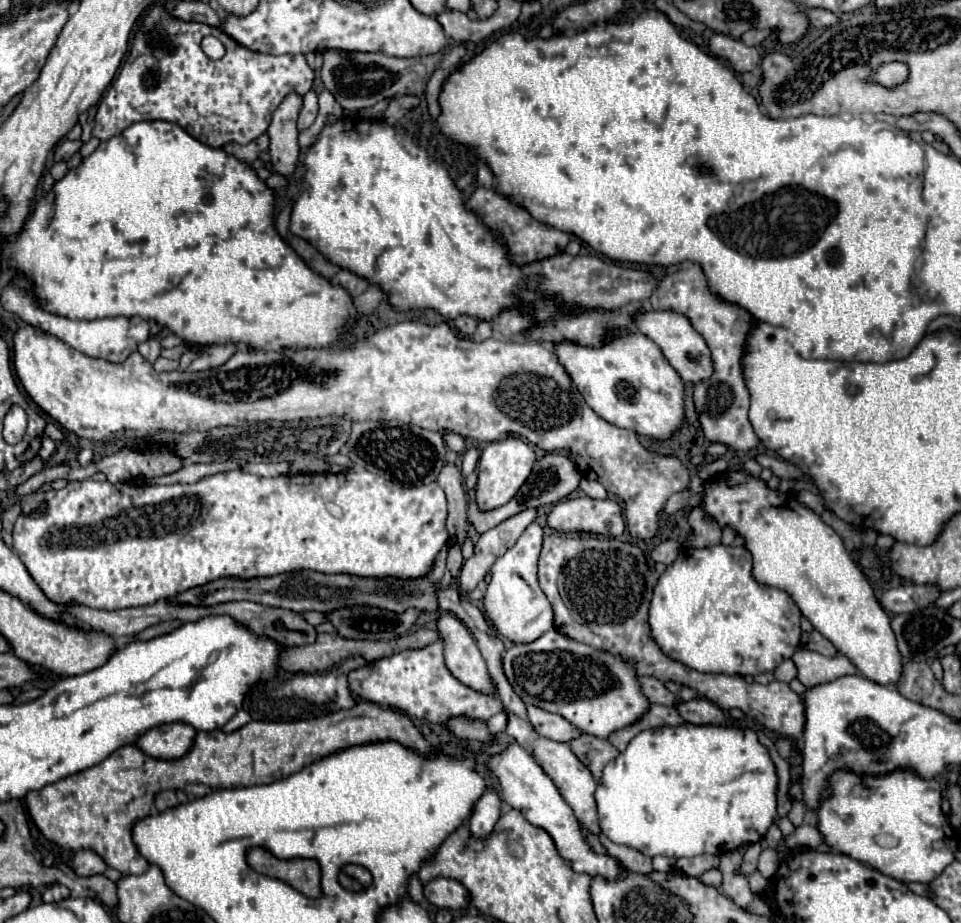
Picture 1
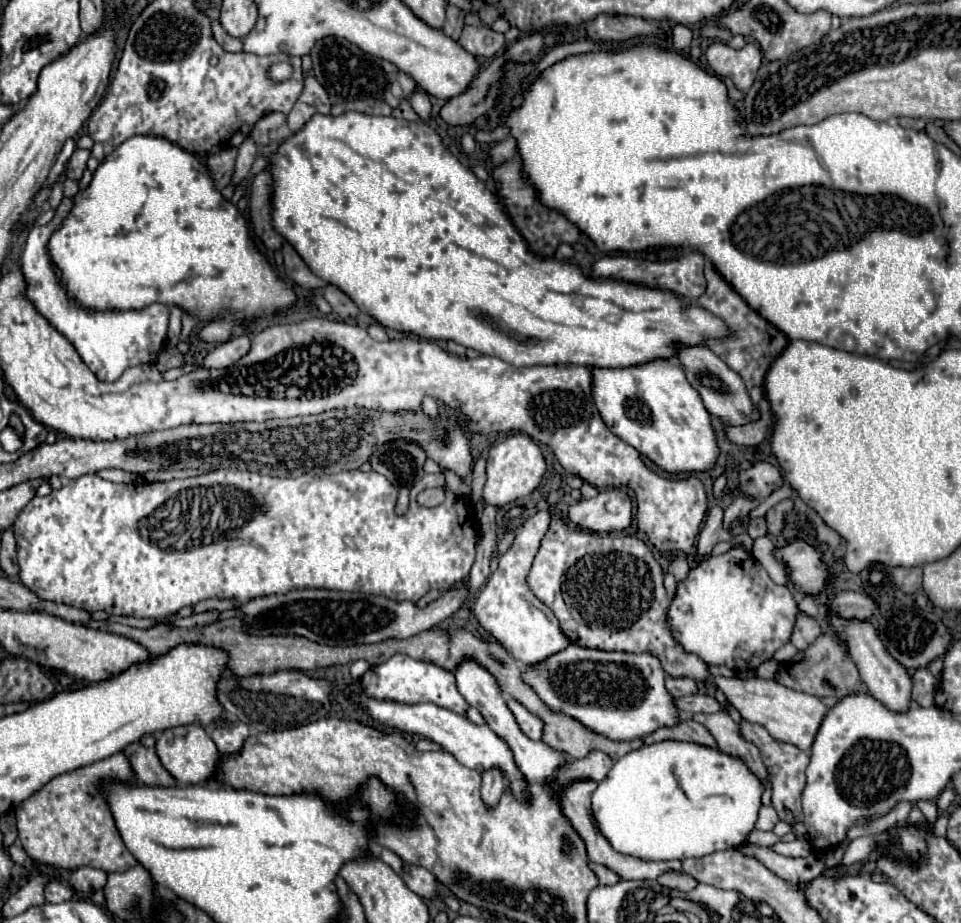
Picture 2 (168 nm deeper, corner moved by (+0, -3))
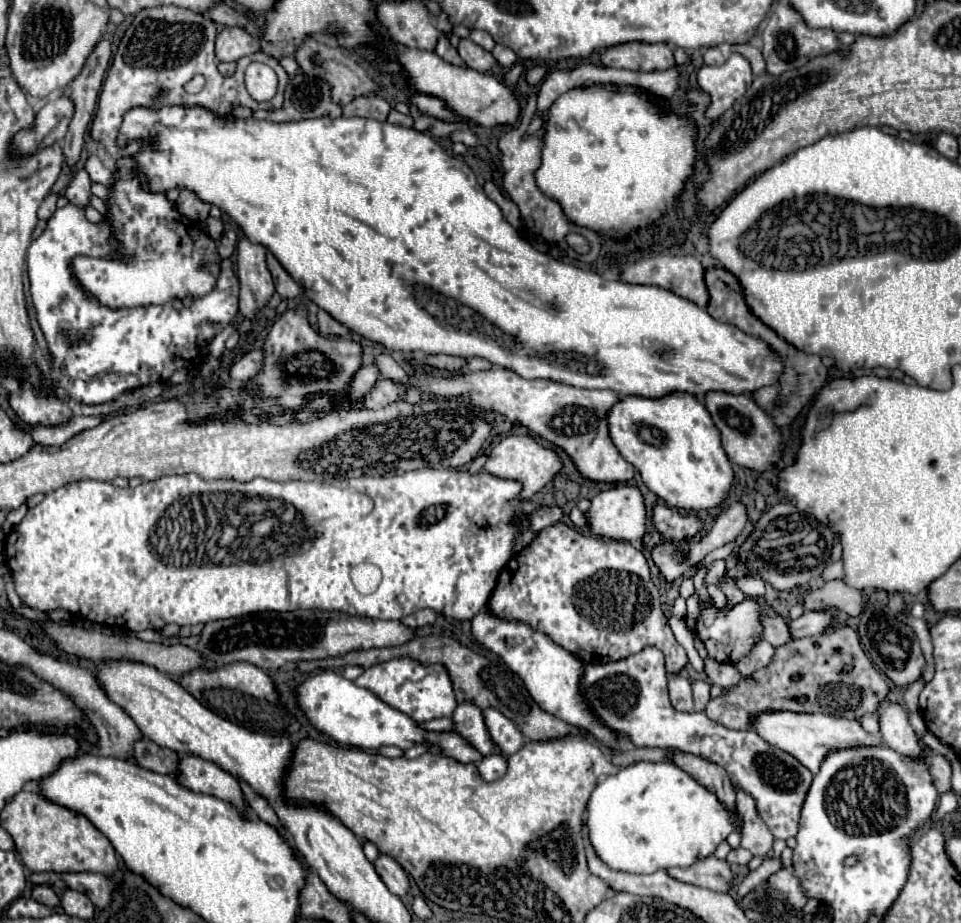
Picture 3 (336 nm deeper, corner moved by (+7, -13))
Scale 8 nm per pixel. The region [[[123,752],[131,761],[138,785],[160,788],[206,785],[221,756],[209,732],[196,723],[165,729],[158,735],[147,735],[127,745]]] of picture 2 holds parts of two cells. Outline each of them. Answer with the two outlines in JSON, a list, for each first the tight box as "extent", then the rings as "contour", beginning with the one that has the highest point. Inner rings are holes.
[{"extent":[155,723,221,786],"contour":[[[196,723],[165,729],[158,733],[155,749],[164,769],[176,779],[178,785],[184,786],[206,785],[221,756],[216,744],[209,737],[209,732]]]},{"extent":[123,735,178,788],"contour":[[[147,735],[140,741],[131,743],[123,749],[131,761],[132,770],[138,785],[148,787],[171,788],[178,784],[176,779],[164,769],[155,749],[157,735]]]}]

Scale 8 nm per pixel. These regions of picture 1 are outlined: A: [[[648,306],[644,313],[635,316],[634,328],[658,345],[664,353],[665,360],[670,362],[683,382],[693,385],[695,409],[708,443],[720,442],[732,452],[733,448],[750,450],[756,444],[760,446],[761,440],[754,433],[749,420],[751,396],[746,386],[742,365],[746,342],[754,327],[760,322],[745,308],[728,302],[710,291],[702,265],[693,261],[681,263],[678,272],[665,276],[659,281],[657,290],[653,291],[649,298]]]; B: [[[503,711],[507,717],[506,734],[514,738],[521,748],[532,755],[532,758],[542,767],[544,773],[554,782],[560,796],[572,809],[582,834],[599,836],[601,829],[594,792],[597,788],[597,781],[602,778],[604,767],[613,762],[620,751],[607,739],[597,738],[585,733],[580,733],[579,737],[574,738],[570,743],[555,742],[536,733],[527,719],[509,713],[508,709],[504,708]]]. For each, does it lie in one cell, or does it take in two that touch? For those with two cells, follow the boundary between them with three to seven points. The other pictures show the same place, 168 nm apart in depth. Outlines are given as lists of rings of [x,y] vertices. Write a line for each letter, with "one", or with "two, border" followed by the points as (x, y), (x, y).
A: two, border (648, 307), (681, 313), (705, 342), (714, 371), (709, 378), (693, 385)
B: two, border (569, 743), (569, 748), (577, 759), (597, 780)

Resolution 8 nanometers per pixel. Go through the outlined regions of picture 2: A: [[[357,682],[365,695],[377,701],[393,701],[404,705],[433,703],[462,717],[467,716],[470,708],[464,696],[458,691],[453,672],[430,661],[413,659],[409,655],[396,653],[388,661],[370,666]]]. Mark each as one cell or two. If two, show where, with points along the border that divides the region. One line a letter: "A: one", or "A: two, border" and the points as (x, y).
A: one

